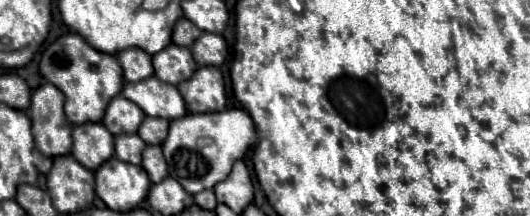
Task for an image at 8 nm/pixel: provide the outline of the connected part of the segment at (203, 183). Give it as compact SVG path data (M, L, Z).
M225 109L215 113L187 113L173 119L169 135L161 147L169 165L169 175L179 181L187 193L195 195L199 191L213 189L215 183L223 181L233 163L241 159L255 141L257 133L249 113L245 113L245 109Z

